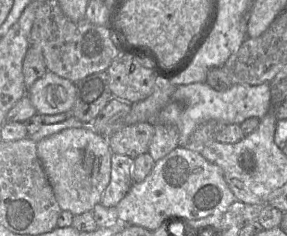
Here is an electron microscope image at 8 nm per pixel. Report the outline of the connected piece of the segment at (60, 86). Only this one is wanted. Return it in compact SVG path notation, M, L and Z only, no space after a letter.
M47 70L26 95L39 115L69 113L75 102L75 83Z

